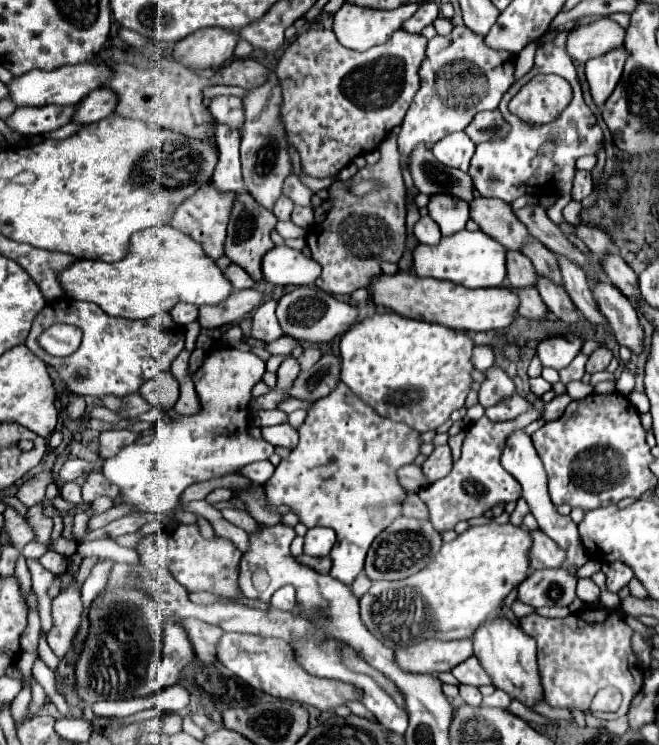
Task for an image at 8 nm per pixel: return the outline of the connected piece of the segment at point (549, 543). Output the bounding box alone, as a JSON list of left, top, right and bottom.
[529,532,565,570]

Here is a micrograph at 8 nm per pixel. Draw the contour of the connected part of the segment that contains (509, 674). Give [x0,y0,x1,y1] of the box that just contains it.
[473,618,543,708]

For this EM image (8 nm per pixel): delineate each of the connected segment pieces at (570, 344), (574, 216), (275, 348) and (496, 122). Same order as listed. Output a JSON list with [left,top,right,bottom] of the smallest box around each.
[[537,336,583,370],[562,200,599,228],[267,335,299,355],[465,110,509,142]]

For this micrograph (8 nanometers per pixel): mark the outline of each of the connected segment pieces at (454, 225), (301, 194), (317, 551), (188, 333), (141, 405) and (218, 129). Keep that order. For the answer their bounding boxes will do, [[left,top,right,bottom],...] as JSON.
[[427,196,469,236],[283,174,313,206],[303,528,335,556],[185,322,201,350],[119,394,151,418],[213,124,245,190]]

